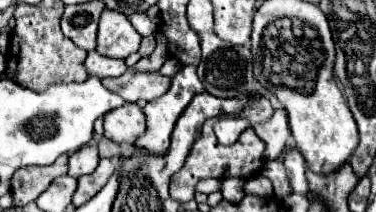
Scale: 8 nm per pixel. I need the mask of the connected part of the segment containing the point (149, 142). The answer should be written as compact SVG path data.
M183 65L175 77L171 77L171 87L165 95L149 101L145 105L145 115L147 115L147 129L143 135L137 137L137 141L133 143L135 149L143 149L147 151L149 155L165 155L167 149L169 149L169 141L171 141L171 131L173 131L173 125L175 121L179 119L179 115L183 113L183 109L189 105L189 101L197 95L197 93L203 93L203 85L195 73L195 67L193 65Z

